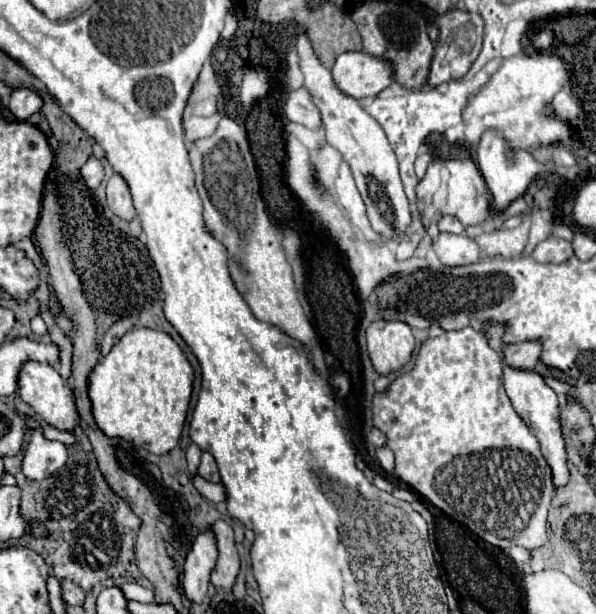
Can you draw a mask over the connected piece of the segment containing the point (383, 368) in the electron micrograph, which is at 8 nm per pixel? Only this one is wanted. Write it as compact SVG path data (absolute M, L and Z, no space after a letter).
M375 320L367 328L367 350L379 374L399 370L415 350L411 328L399 320Z

